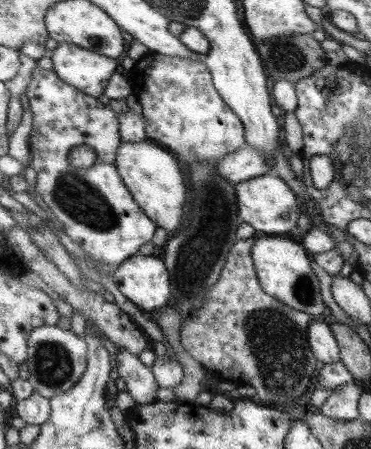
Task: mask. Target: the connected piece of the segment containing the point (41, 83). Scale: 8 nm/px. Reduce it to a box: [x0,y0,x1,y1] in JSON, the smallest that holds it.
[25,66,157,267]

